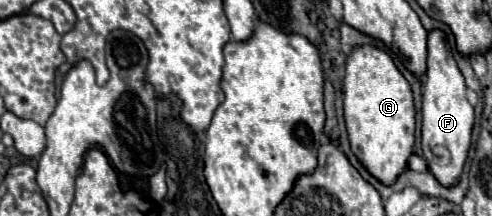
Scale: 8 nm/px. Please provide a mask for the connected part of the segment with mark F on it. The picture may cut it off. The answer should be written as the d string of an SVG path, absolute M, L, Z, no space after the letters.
M441 31L429 33L429 59L427 73L423 85L423 125L421 125L421 145L423 155L427 159L429 171L443 183L443 187L451 187L451 183L459 183L459 175L463 173L467 153L471 147L471 131L473 131L473 107L465 97L465 81L457 63L451 55L451 49L445 45L445 37Z

